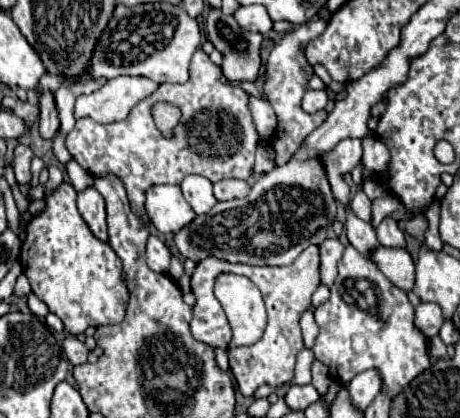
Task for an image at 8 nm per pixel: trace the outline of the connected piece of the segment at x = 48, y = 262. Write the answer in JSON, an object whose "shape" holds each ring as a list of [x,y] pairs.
{"shape":[[[63,183],[53,195],[45,197],[45,201],[47,209],[29,221],[27,237],[21,245],[21,267],[33,293],[63,321],[65,333],[69,335],[81,335],[89,325],[121,323],[129,291],[123,279],[121,259],[113,247],[105,243],[107,223],[103,197],[93,187],[77,193],[73,185]]]}

